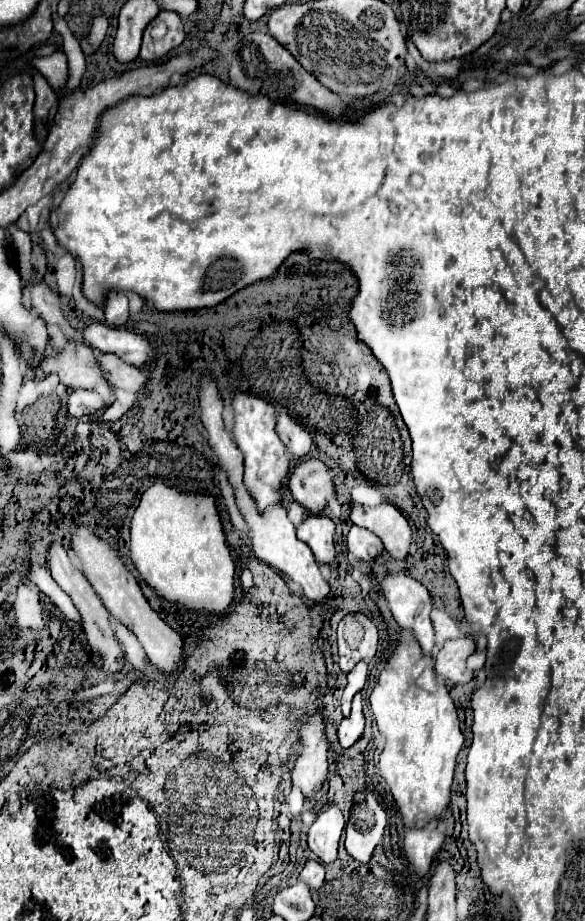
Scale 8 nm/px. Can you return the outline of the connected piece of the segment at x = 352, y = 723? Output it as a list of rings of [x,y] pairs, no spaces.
[[[362,693],[354,695],[352,701],[352,713],[350,717],[344,717],[338,727],[338,741],[342,747],[354,745],[364,731],[364,713],[362,713]]]

